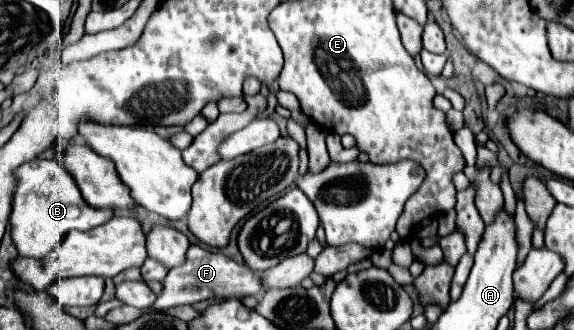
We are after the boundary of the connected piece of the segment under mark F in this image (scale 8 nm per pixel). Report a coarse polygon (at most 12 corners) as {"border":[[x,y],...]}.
{"border":[[198,245],[152,309],[258,295],[260,275]]}

